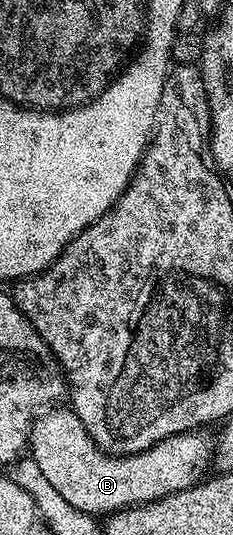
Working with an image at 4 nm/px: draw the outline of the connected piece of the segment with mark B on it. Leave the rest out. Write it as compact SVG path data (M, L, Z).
M57 405L34 418L33 427L29 430L27 451L35 464L39 465L40 472L47 477L49 484L52 484L68 504L94 517L108 517L114 511L135 507L138 503L154 503L156 499L174 495L176 491L186 491L188 487L196 487L202 482L206 474L204 471L211 467L211 439L210 436L208 439L201 434L205 433L200 430L184 431L134 455L108 455L99 449L96 441L87 433L83 421L79 421L72 409Z

